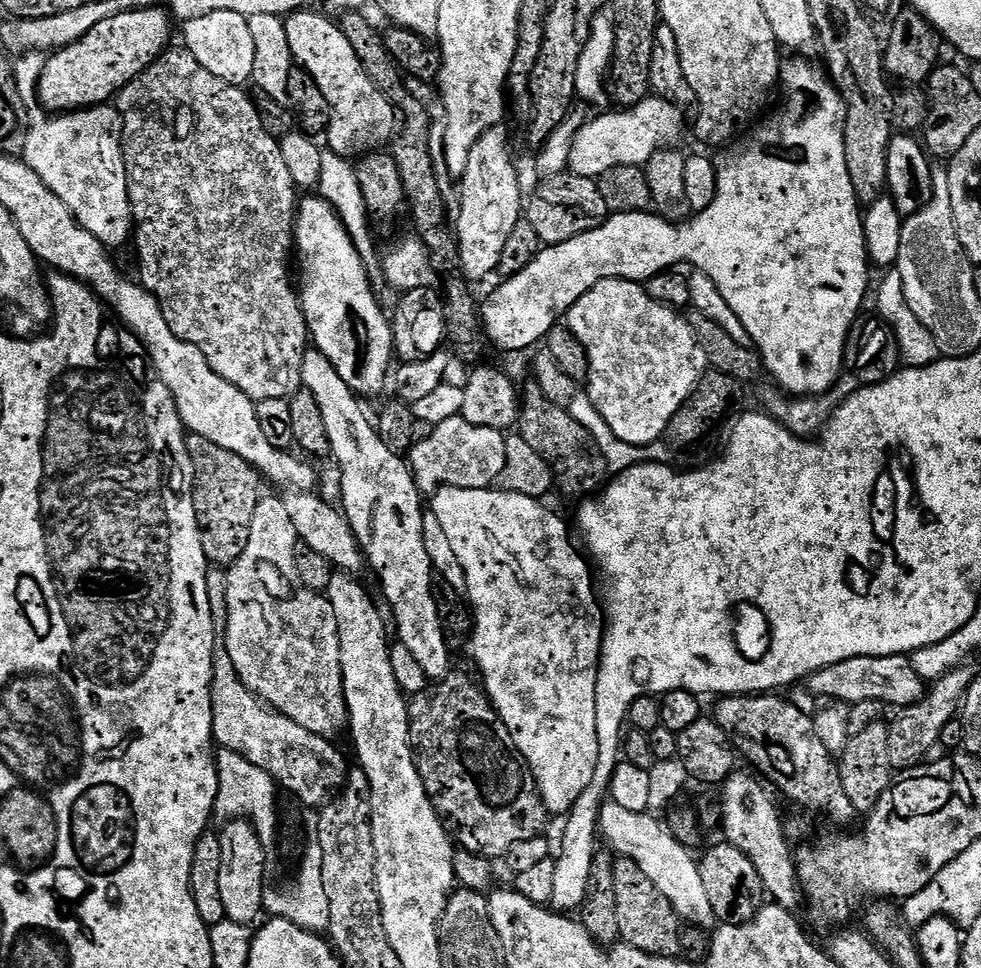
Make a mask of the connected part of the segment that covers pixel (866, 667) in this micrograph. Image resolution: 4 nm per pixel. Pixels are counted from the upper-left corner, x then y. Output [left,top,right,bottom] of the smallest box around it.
[810,656,926,705]

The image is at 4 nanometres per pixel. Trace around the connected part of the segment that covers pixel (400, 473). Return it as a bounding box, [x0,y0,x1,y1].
[298,355,450,681]

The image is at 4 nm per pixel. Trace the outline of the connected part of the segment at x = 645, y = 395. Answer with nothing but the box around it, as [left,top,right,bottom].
[567,280,696,446]

